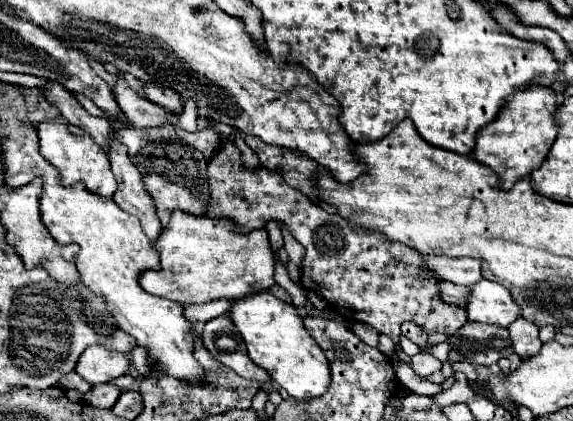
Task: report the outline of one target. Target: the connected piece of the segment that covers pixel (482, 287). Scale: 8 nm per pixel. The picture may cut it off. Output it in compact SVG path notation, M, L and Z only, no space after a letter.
M480 279L470 287L468 303L464 309L468 321L496 323L502 327L508 327L514 319L520 317L520 309L516 309L516 303L512 301L508 289L486 279Z

